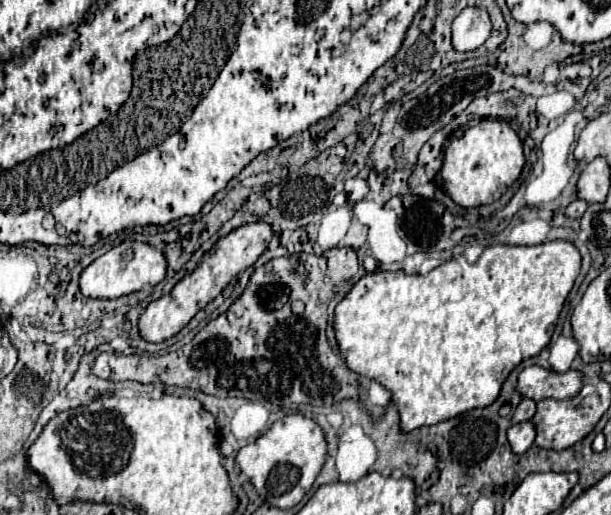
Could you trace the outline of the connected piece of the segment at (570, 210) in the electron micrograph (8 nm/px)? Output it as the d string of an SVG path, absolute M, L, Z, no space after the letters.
M574 200L574 202L566 208L566 216L568 216L568 218L576 218L576 220L580 220L586 208L588 208L586 202L582 202L582 200Z

